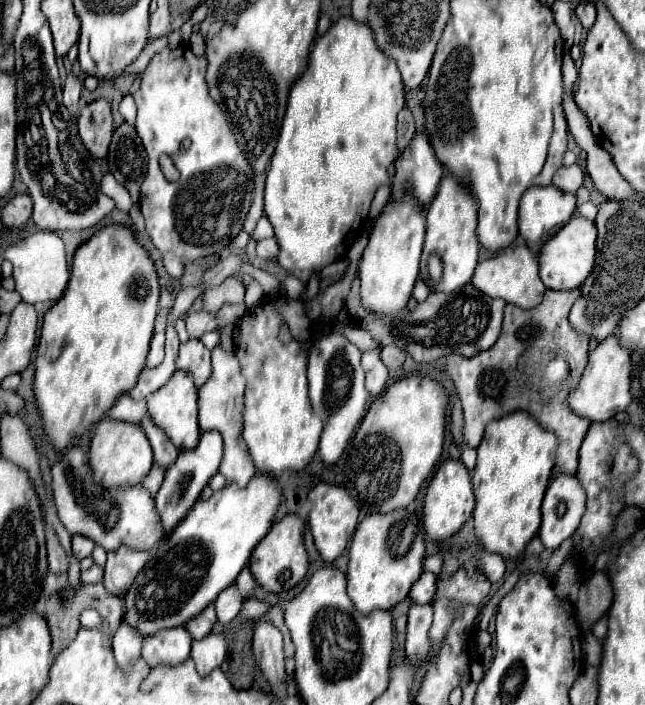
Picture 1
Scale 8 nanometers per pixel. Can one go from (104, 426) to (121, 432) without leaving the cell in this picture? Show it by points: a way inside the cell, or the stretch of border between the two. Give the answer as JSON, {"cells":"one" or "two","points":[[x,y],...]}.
{"cells":"one","points":[[113,429]]}

